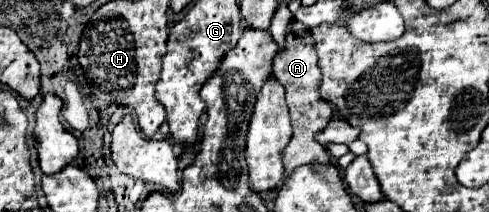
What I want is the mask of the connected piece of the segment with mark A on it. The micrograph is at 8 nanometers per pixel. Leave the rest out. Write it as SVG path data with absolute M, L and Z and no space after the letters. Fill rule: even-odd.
M292 21L288 25L288 35L286 35L286 49L280 51L274 57L274 77L278 79L278 83L284 87L286 91L286 103L290 109L290 117L292 117L292 127L294 127L294 135L288 143L288 147L282 153L282 163L284 163L284 179L302 165L314 165L314 163L330 163L330 155L328 151L316 143L316 133L322 131L328 121L332 119L332 107L330 103L322 101L318 95L318 81L320 81L320 69L318 69L318 57L316 57L316 47L314 47L314 39L310 35L310 31L298 23Z

